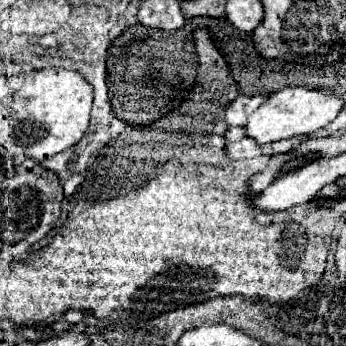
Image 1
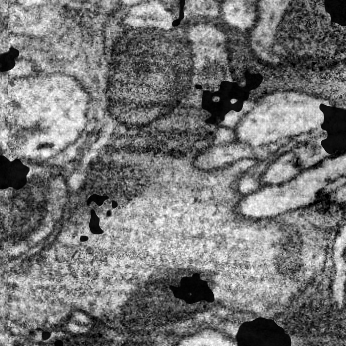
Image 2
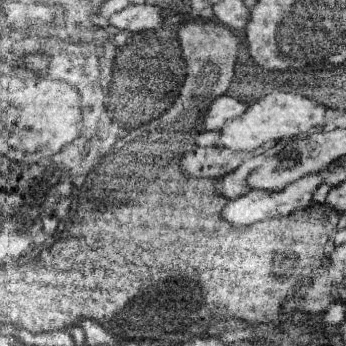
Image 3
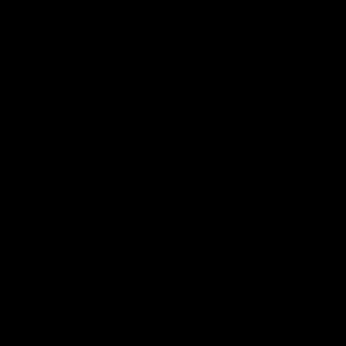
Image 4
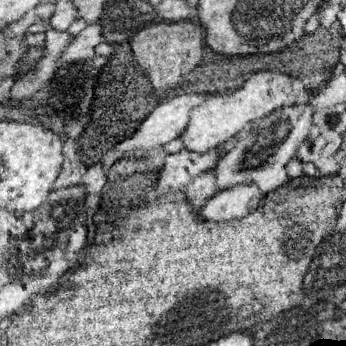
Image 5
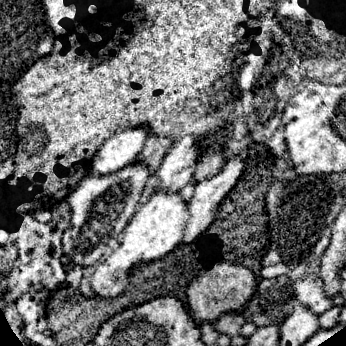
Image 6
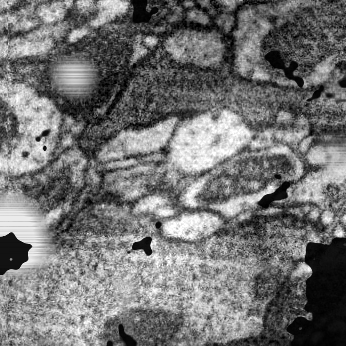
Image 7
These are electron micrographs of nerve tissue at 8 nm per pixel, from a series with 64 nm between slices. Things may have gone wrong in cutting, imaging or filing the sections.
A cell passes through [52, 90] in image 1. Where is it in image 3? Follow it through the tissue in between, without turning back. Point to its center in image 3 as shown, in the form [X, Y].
[25, 119]

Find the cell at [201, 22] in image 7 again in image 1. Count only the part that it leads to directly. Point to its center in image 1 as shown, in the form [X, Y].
[245, 12]

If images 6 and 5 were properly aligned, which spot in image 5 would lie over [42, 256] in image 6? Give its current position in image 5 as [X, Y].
[323, 134]

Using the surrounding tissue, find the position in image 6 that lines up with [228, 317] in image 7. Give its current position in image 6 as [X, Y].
[49, 82]

